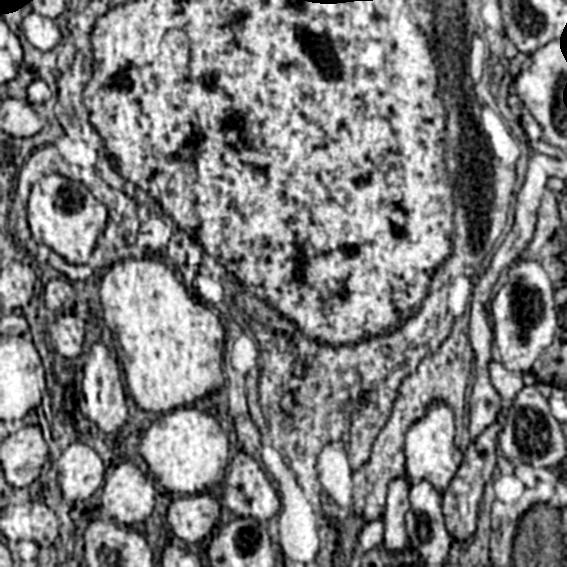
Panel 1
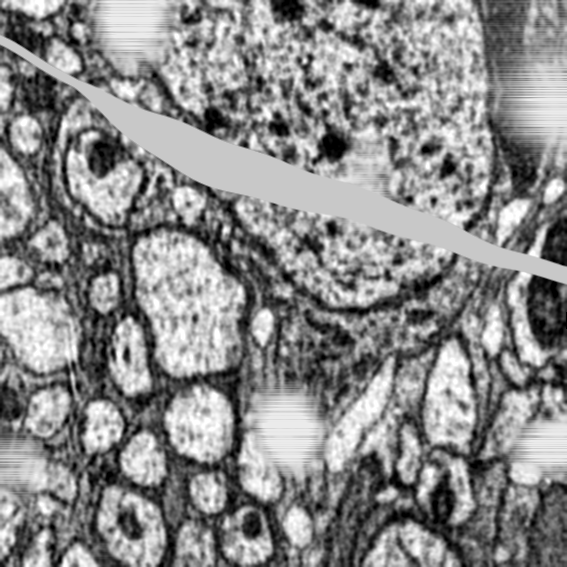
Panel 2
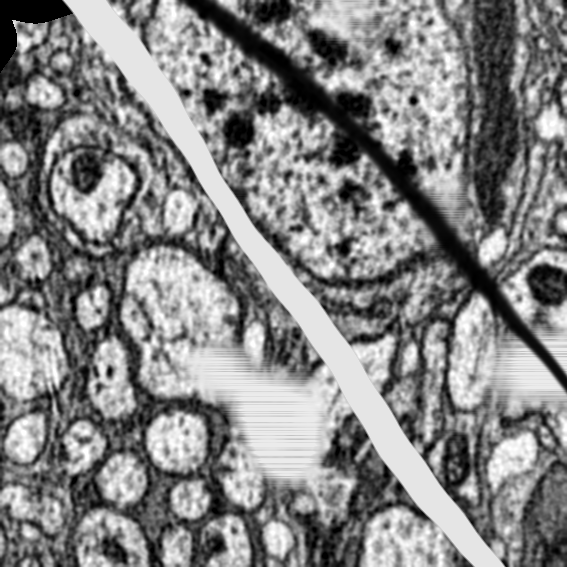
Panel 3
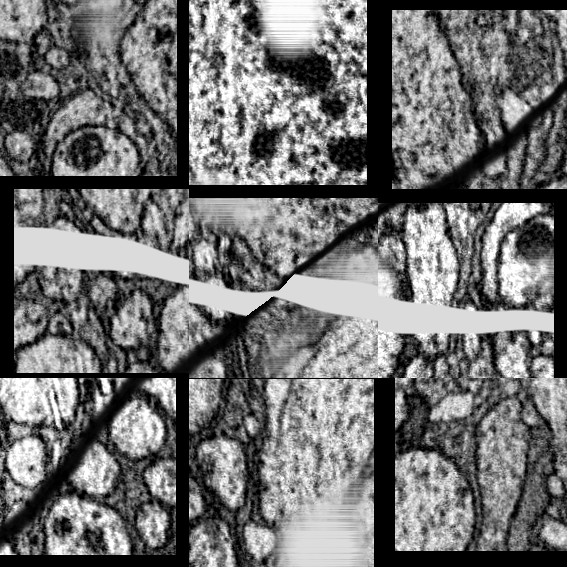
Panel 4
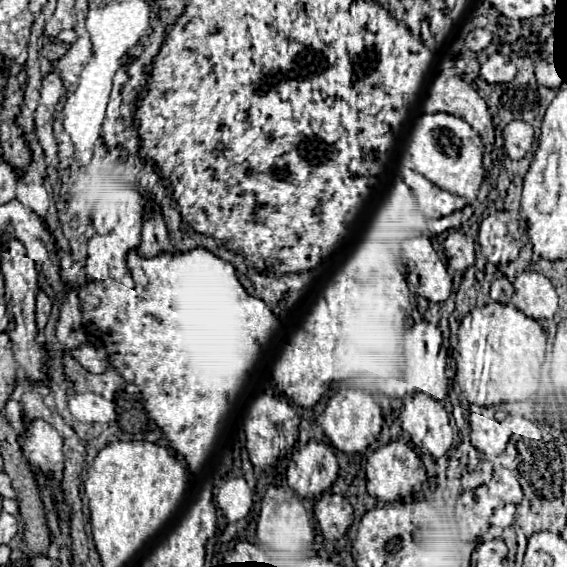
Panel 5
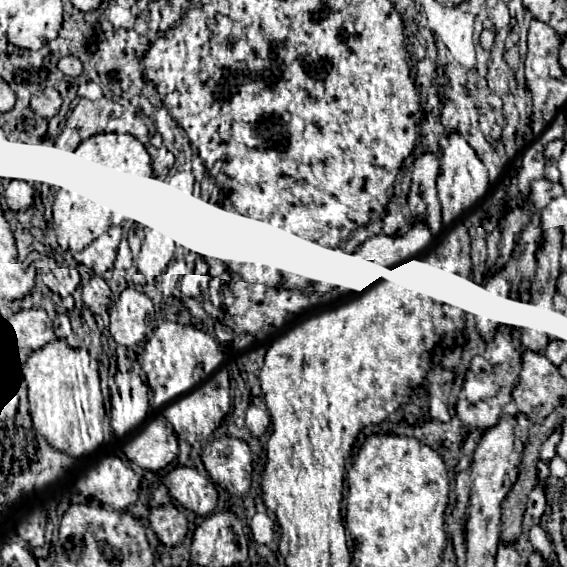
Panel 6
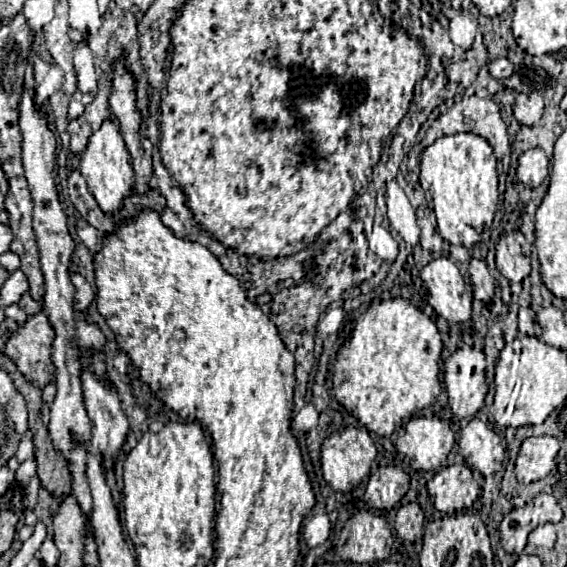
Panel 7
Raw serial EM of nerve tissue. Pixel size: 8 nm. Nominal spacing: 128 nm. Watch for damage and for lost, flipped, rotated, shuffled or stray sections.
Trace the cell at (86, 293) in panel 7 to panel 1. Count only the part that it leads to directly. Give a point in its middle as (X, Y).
(508, 385)

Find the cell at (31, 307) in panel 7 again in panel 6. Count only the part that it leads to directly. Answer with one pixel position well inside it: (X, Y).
(562, 308)

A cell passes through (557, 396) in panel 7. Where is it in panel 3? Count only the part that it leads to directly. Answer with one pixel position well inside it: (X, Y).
(25, 350)

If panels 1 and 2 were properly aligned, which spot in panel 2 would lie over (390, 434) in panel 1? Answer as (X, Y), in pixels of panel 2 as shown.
(402, 420)

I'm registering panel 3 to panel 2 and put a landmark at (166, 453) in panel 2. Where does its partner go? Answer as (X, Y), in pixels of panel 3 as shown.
(150, 466)

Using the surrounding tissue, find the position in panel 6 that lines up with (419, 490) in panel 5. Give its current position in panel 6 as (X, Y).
(84, 492)

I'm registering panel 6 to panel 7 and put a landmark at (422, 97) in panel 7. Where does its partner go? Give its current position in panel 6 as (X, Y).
(155, 93)

